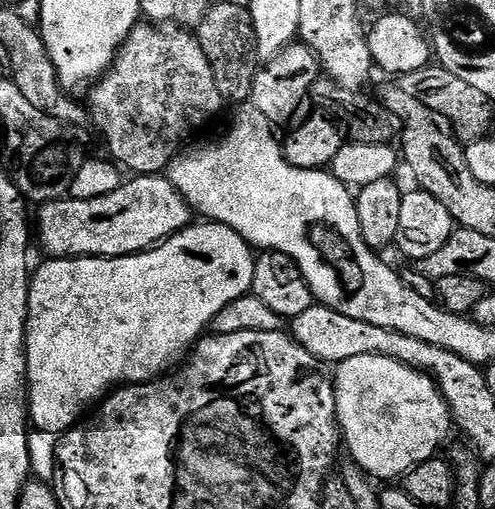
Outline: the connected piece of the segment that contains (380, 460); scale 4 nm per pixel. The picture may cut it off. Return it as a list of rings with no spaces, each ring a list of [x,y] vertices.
[[[378,354],[351,357],[336,366],[333,376],[337,421],[341,425],[344,446],[347,451],[349,447],[349,455],[353,458],[350,460],[374,480],[393,479],[396,475],[397,478],[404,477],[412,467],[434,458],[444,445],[449,430],[454,430],[453,412],[434,380],[425,372],[407,367],[394,358]]]

